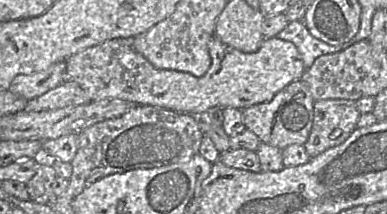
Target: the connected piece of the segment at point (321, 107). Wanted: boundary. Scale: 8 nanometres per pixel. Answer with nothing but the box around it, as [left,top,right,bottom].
[304,99,361,157]

